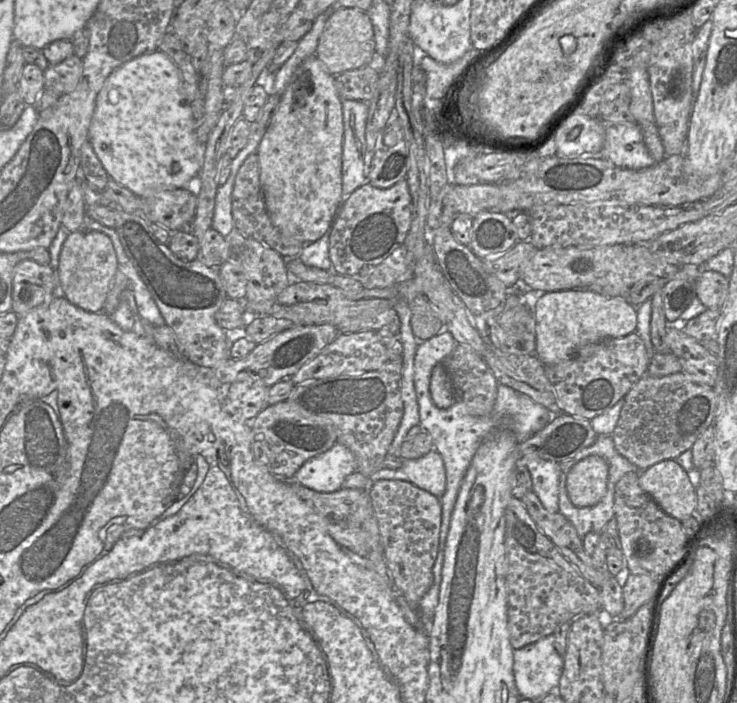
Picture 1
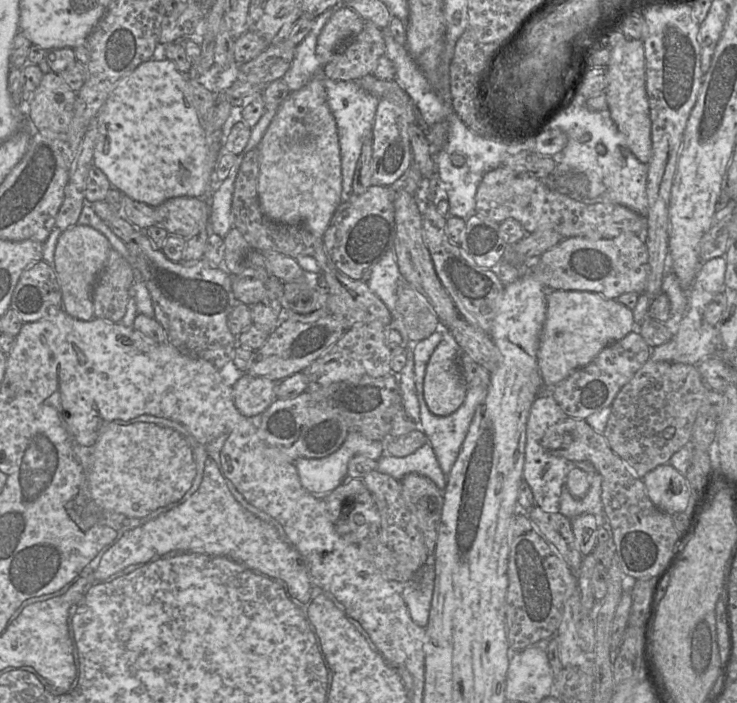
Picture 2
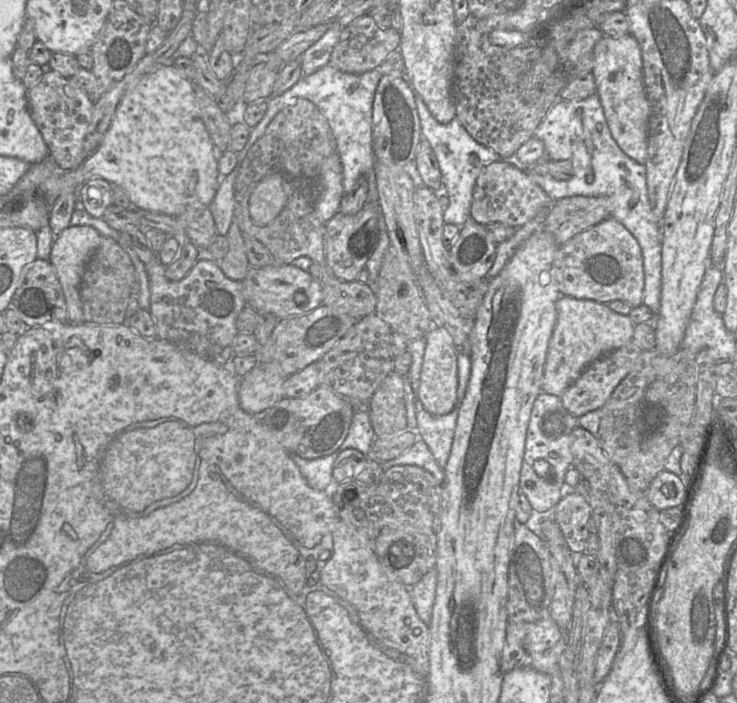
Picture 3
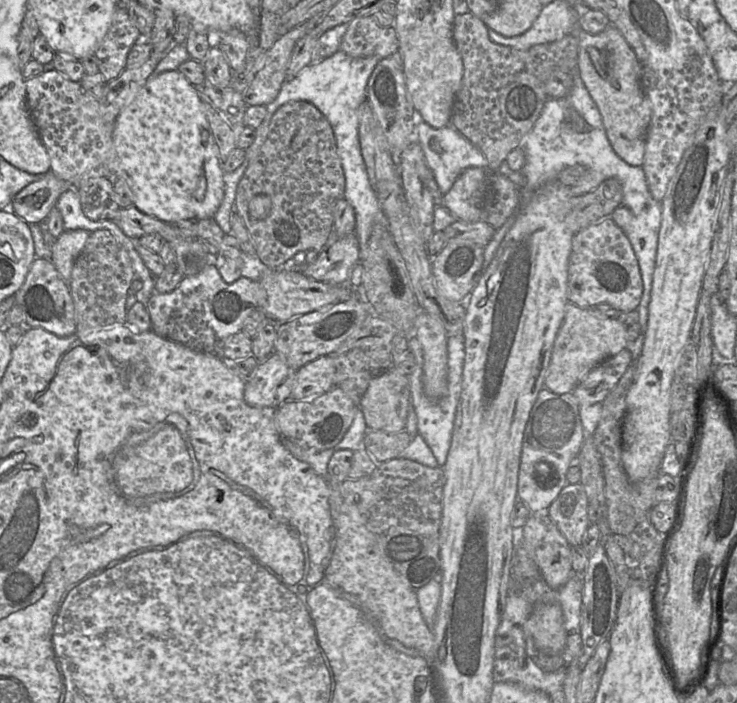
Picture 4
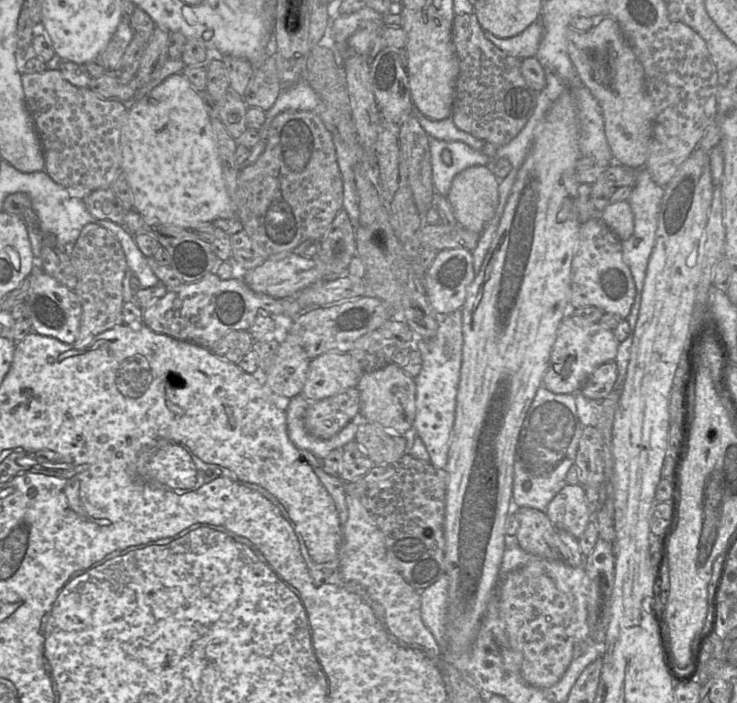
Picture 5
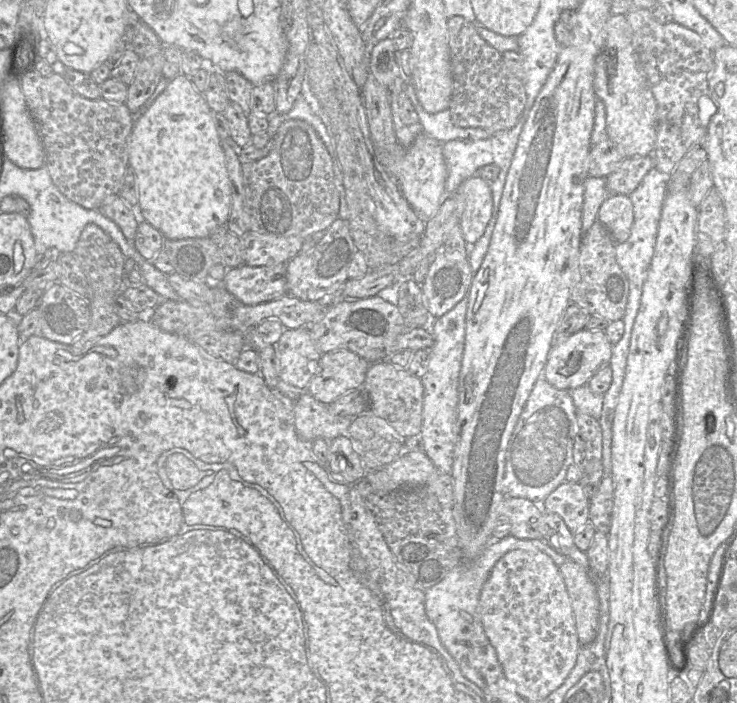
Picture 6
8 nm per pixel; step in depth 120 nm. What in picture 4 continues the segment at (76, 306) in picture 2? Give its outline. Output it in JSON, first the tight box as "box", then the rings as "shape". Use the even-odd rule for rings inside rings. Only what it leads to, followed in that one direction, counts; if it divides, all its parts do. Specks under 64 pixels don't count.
{"box":[51,229,90,283],"shape":[[[83,229],[63,231],[52,247],[51,261],[61,277],[68,283],[75,260],[85,246],[90,232]]]}

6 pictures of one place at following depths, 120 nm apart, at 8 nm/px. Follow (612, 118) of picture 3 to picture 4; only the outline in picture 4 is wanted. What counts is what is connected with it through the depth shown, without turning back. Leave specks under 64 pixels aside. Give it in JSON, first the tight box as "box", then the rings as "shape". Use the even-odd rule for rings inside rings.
{"box":[578,24,652,166],"shape":[[[612,24],[596,35],[579,31],[578,41],[578,71],[598,107],[613,150],[627,164],[642,166],[652,108],[642,89],[636,54]]]}

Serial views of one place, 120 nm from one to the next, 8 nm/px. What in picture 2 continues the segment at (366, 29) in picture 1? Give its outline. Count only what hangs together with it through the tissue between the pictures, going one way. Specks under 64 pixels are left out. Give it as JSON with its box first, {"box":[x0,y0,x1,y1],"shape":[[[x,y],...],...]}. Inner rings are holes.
{"box":[316,7,364,64],"shape":[[[350,7],[335,10],[318,37],[316,53],[321,63],[327,64],[347,41],[362,31],[364,23]]]}

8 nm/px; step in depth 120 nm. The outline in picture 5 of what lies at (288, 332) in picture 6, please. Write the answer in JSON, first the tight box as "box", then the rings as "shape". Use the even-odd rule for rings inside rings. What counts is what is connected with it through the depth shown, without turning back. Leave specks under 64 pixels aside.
{"box":[263,336,310,399],"shape":[[[287,336],[279,343],[271,366],[263,374],[263,382],[276,395],[288,399],[299,395],[310,360],[303,348]]]}

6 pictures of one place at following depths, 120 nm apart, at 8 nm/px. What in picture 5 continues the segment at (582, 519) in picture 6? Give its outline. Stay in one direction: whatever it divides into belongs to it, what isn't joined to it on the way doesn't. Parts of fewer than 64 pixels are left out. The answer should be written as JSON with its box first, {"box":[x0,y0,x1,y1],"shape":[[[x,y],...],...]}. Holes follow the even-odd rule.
{"box":[545,484,593,540],"shape":[[[566,484],[551,500],[545,513],[557,530],[564,530],[577,540],[593,518],[586,504],[584,487],[580,484]]]}

